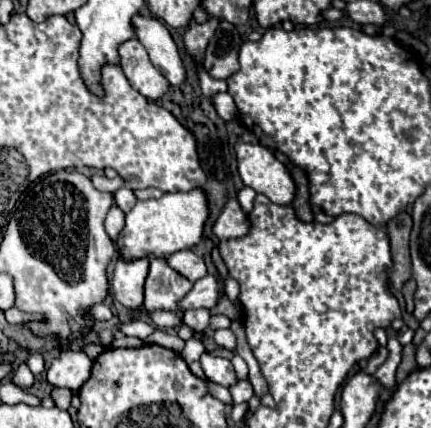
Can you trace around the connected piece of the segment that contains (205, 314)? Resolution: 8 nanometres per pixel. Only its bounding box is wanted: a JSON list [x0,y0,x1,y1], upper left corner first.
[182,308,210,332]

